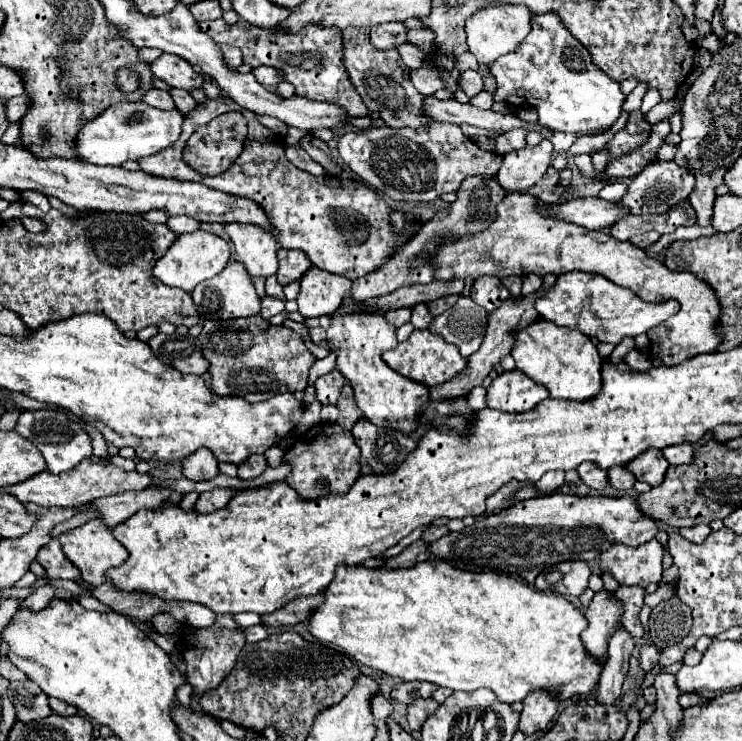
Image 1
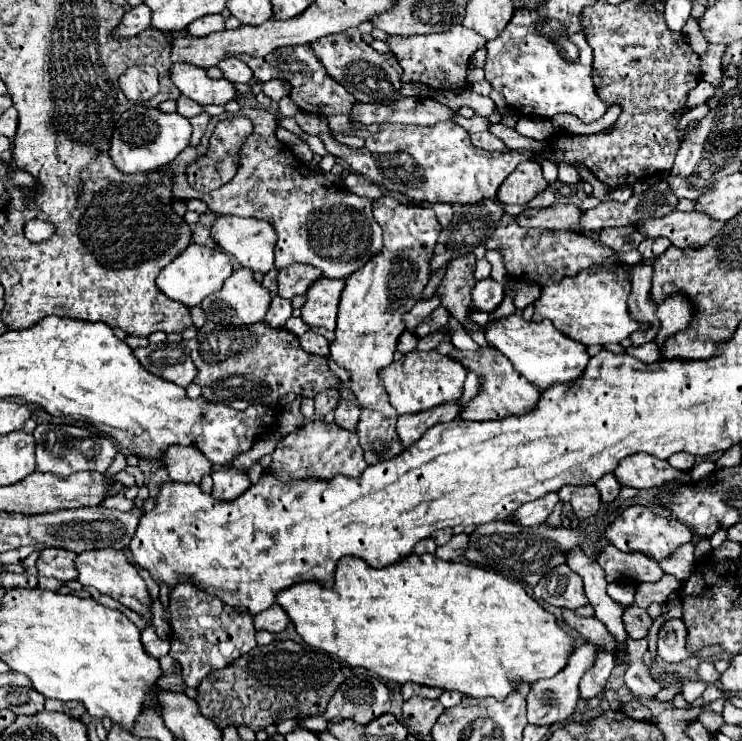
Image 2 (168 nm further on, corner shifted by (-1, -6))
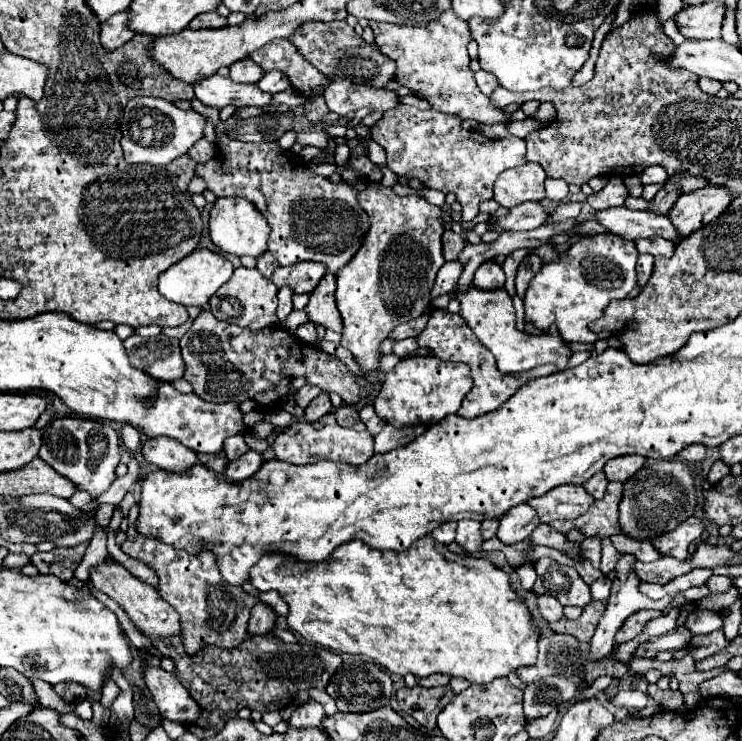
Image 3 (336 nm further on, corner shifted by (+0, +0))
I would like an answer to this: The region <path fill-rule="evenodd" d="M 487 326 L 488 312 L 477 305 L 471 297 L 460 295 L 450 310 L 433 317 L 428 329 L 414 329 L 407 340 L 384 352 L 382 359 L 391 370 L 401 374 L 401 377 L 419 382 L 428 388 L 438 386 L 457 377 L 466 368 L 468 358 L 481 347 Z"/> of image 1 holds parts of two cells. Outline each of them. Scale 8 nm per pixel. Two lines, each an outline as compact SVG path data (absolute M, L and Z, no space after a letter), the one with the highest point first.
M460 295L450 310L433 317L428 330L444 338L449 345L457 346L461 356L468 359L481 347L487 326L488 312L471 297Z
M414 329L410 335L403 343L398 344L397 347L384 352L382 355L383 362L391 370L401 374L401 377L431 388L452 380L452 378L457 377L466 368L468 359L461 356L457 346L449 345L441 336L429 332L428 329Z

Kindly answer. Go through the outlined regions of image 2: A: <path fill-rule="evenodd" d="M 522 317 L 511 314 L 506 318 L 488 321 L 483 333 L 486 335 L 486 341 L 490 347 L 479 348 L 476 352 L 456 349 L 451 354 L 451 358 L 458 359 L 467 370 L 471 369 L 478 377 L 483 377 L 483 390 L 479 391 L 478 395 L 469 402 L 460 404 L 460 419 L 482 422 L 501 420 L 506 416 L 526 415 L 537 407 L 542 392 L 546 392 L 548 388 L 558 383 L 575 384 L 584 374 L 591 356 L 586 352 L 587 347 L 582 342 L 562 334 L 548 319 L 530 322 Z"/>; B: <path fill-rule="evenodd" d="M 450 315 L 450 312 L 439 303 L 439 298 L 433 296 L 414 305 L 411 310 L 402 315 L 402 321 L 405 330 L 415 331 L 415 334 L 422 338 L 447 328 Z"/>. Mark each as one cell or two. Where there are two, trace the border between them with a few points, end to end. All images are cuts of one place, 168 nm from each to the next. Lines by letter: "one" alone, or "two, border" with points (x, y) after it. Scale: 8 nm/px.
A: two, border (490, 347), (496, 348), (517, 371), (541, 392)
B: two, border (441, 305), (436, 307), (415, 330)

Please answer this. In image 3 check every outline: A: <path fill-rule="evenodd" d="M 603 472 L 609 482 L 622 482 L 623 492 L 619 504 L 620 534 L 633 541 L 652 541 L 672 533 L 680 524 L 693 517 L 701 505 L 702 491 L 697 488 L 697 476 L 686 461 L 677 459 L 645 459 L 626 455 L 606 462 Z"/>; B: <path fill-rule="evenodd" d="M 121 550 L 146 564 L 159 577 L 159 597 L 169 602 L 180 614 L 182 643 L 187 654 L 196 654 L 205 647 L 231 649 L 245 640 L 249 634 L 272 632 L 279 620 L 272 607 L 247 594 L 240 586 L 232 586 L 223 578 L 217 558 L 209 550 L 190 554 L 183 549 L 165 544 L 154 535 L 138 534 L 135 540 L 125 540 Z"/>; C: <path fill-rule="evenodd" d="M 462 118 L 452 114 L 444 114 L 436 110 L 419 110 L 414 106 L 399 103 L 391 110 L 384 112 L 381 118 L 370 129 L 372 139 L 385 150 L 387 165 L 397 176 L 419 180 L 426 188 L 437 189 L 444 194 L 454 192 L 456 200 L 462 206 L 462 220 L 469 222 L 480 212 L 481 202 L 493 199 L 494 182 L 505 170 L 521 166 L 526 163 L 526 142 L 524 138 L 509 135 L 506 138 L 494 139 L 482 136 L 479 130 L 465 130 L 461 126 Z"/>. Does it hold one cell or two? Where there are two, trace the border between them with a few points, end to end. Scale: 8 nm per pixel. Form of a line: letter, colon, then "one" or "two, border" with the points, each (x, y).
A: two, border (646, 459), (644, 464), (623, 483)
B: two, border (257, 600), (249, 610), (246, 628), (248, 632)
C: one

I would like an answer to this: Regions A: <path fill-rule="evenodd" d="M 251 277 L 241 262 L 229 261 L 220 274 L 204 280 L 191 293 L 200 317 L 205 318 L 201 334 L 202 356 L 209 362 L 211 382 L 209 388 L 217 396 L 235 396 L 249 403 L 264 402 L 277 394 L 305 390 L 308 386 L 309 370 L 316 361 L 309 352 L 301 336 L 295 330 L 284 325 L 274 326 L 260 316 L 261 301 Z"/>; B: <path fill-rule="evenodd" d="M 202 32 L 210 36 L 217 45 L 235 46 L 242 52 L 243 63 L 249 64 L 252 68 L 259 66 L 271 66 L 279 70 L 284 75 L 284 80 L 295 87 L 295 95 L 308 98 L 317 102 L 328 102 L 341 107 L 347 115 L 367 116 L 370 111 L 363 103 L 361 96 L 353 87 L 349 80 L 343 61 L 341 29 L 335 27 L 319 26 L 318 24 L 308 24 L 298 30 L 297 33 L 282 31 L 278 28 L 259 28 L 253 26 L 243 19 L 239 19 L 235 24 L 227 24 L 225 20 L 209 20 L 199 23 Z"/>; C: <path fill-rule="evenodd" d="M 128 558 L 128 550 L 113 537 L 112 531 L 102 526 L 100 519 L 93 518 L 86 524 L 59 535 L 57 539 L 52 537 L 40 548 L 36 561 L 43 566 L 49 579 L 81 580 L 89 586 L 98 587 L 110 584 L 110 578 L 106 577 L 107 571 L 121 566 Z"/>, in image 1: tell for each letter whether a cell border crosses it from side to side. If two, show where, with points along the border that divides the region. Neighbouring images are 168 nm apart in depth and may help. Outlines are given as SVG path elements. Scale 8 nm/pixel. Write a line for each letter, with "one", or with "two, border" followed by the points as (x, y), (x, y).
A: two, border (259, 315), (255, 314), (229, 319), (205, 319)
B: one
C: two, border (57, 539), (64, 555), (77, 568), (80, 579)

